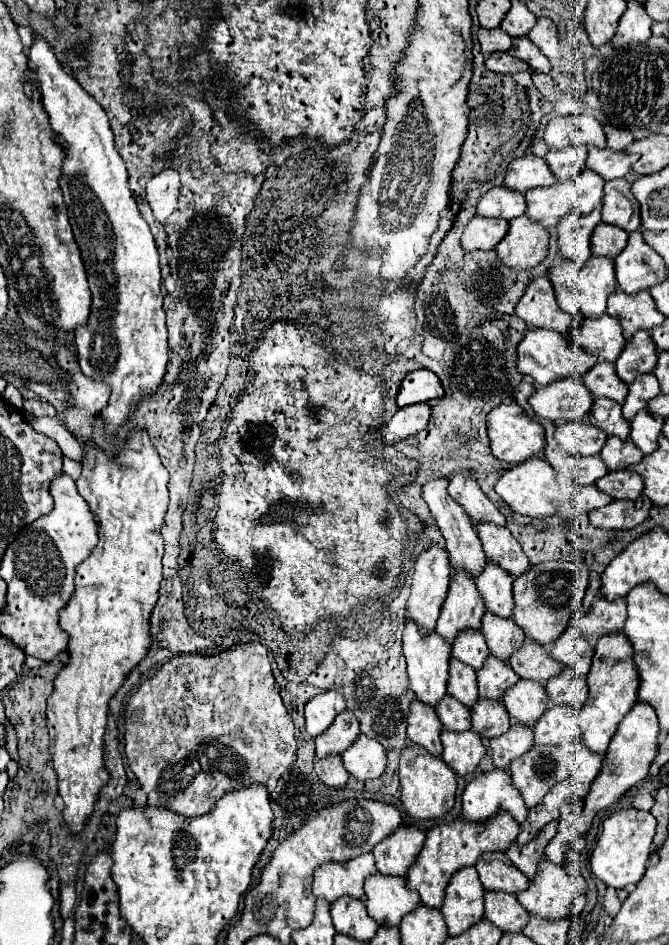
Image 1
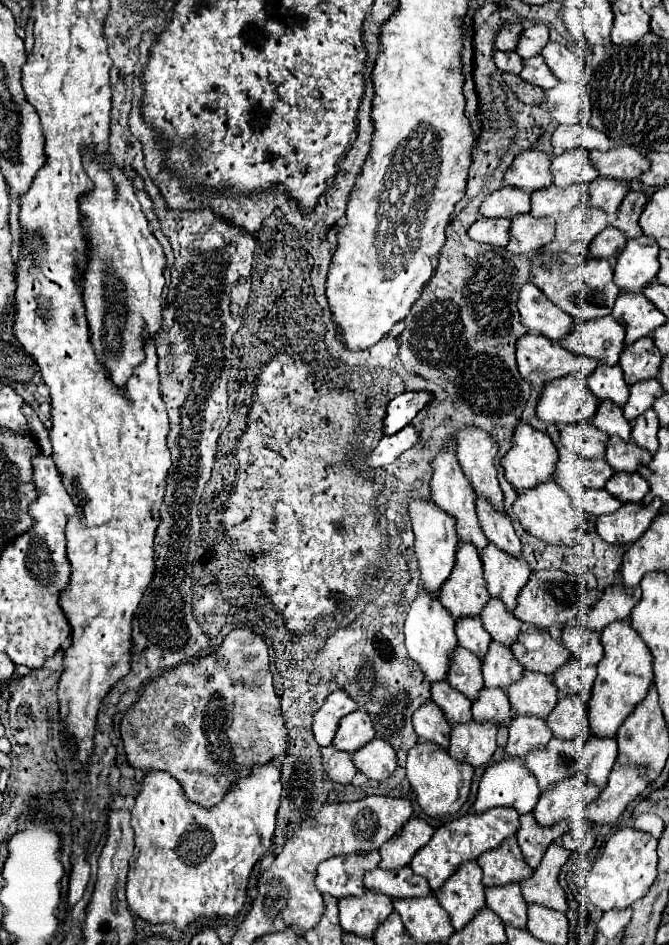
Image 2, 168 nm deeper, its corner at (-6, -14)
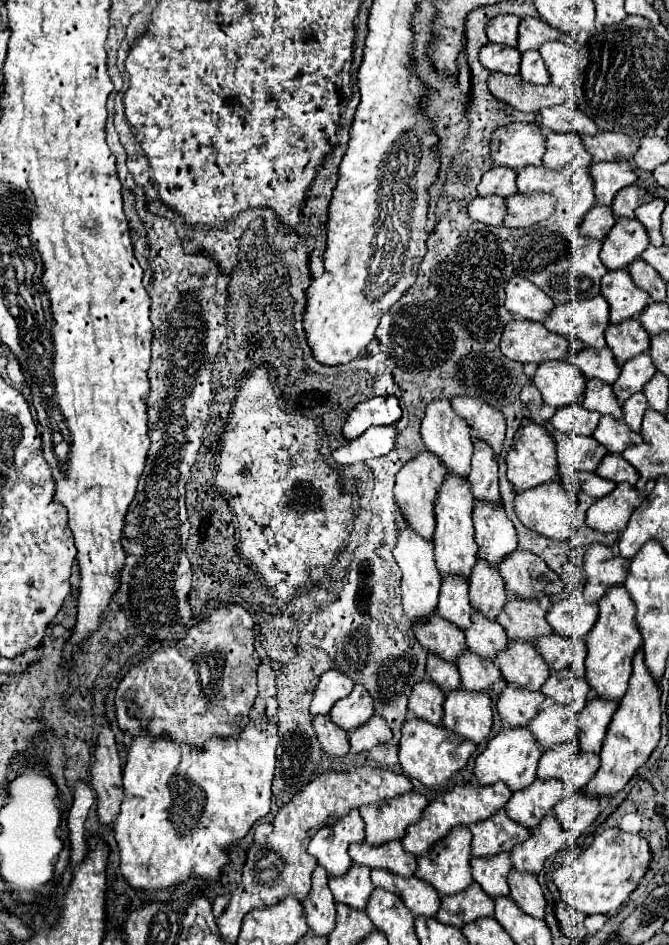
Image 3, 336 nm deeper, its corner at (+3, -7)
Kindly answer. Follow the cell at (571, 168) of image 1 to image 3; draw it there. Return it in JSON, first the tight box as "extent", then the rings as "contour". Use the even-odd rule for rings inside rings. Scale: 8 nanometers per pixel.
{"extent":[544,133,592,169],"contour":[[[550,133],[546,137],[546,155],[544,167],[558,169],[562,165],[572,167],[588,167],[592,155],[584,149],[584,143],[578,135],[572,133]]]}

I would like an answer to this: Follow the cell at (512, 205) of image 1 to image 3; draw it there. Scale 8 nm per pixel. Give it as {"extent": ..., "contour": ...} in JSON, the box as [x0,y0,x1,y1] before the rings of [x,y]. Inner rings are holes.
{"extent":[478,167,516,197],"contour":[[[492,167],[482,175],[482,181],[478,185],[478,193],[482,197],[486,195],[500,195],[500,197],[510,197],[514,195],[516,189],[516,171],[510,167]]]}

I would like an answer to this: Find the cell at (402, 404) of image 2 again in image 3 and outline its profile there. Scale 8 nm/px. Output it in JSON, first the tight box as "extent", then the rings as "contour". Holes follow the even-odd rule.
{"extent":[342,397,402,441],"contour":[[[372,397],[368,401],[358,403],[350,413],[342,427],[344,439],[352,441],[360,437],[372,425],[394,425],[402,415],[396,397]]]}

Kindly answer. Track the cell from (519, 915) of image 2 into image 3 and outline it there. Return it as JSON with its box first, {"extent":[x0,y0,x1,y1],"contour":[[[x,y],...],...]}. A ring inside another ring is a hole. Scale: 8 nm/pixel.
{"extent":[470,851,512,899],"contour":[[[510,851],[504,855],[496,855],[496,859],[470,859],[472,877],[480,887],[494,899],[498,895],[510,895],[506,875],[512,869]]]}

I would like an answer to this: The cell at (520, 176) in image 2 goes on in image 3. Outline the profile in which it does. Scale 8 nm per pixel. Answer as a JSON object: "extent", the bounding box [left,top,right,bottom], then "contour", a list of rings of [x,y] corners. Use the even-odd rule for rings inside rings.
{"extent":[490,123,544,171],"contour":[[[510,123],[492,131],[490,149],[496,165],[518,171],[524,165],[542,165],[544,137],[536,123]]]}

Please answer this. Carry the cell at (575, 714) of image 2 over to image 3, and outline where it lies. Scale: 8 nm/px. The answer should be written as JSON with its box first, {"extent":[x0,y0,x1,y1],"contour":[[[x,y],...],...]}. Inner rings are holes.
{"extent":[540,671,590,713],"contour":[[[552,671],[550,679],[544,681],[544,687],[540,689],[546,697],[550,697],[554,703],[564,703],[572,707],[574,713],[580,713],[586,705],[590,687],[584,677],[576,677],[574,671]]]}

